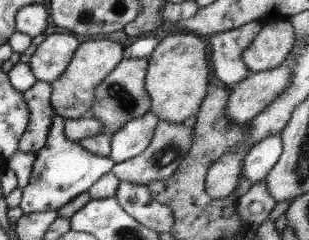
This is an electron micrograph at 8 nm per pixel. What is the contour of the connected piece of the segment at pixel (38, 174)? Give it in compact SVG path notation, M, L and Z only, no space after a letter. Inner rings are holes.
M54 114L45 147L35 155L29 183L22 188L22 199L18 207L24 214L59 211L59 208L65 207L79 193L88 192L91 185L113 168L114 162L109 157L96 156L78 143L67 140L64 136L63 119Z

